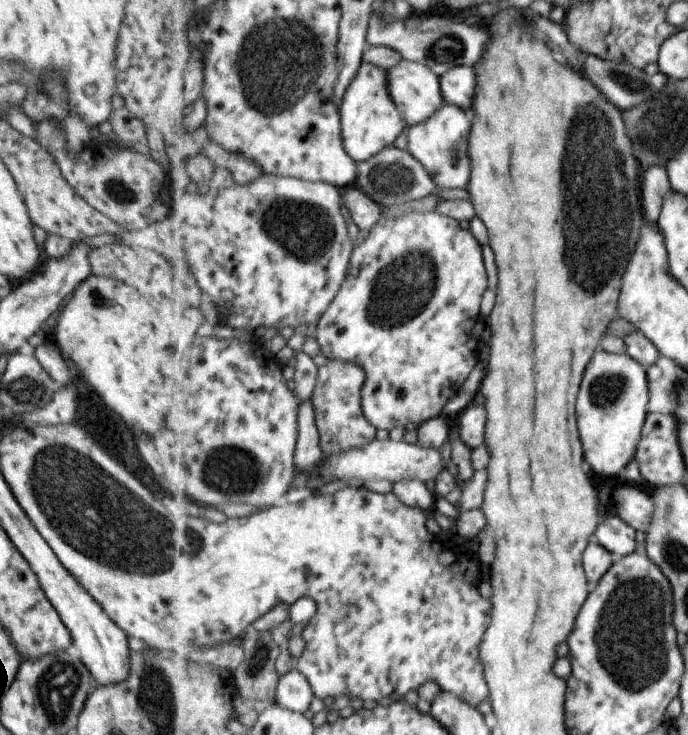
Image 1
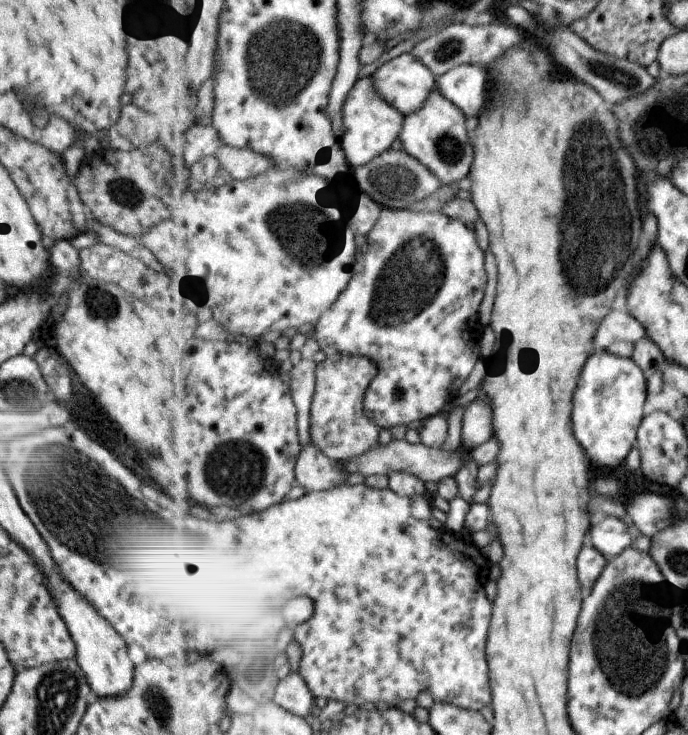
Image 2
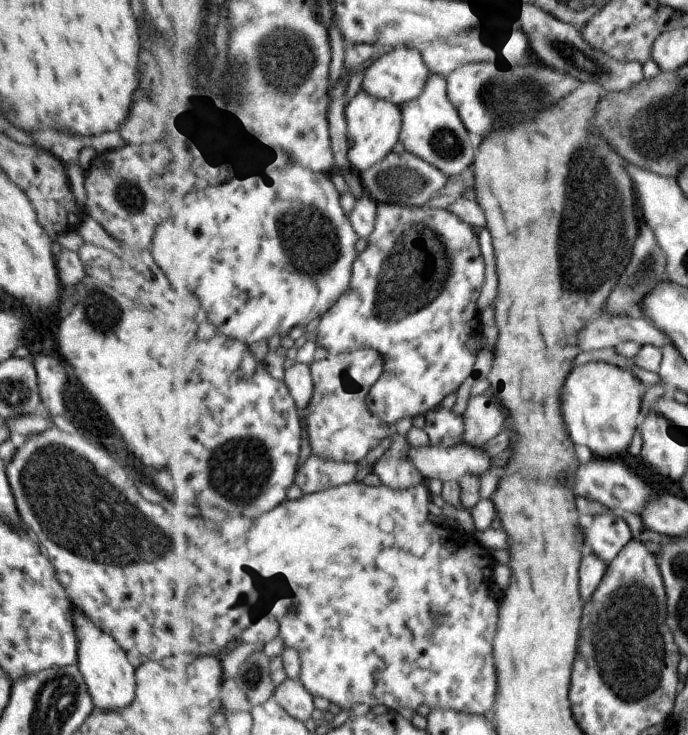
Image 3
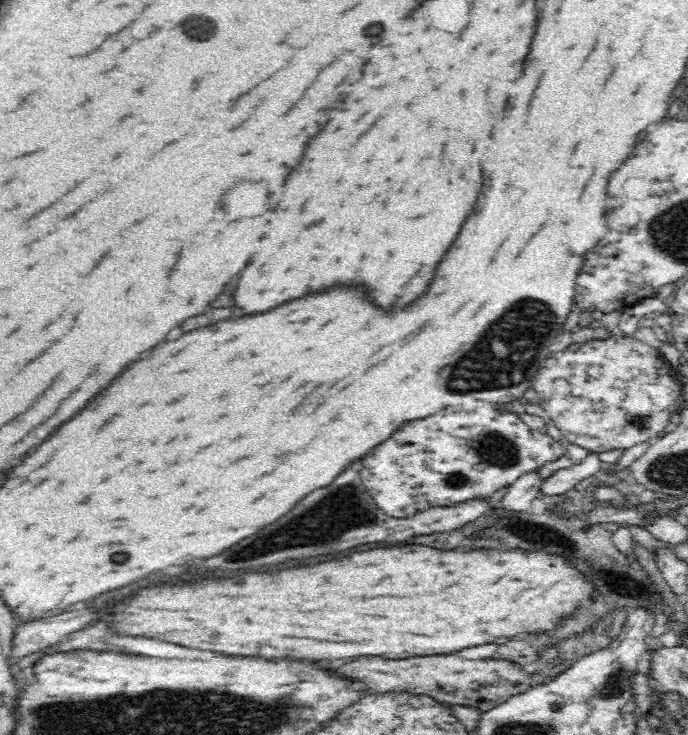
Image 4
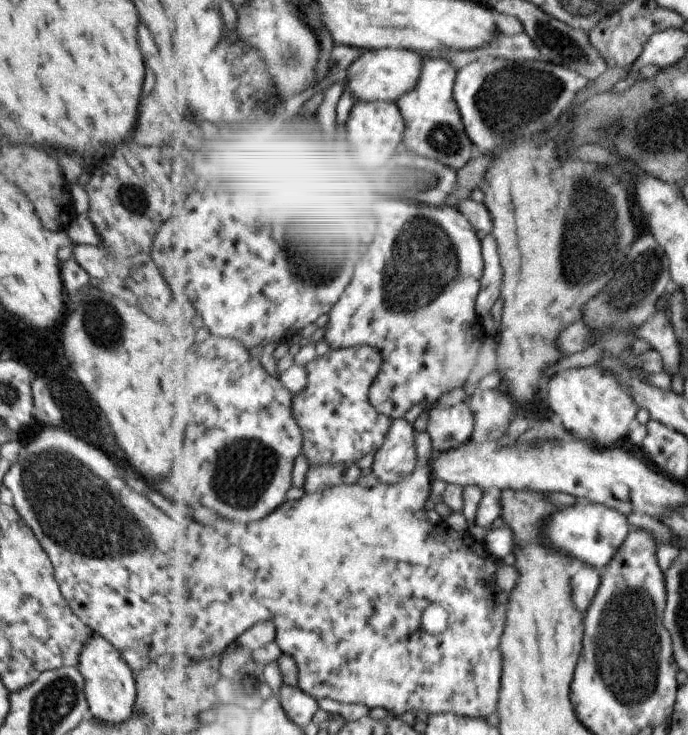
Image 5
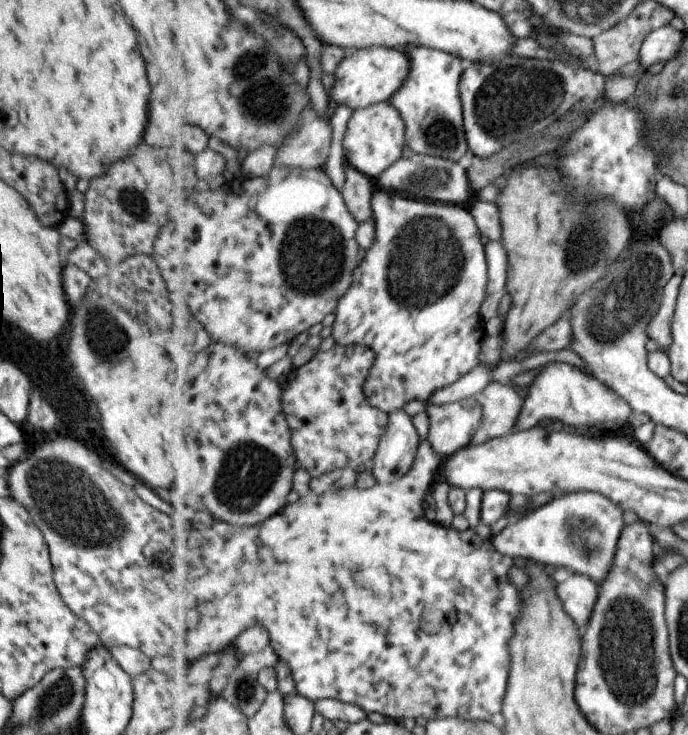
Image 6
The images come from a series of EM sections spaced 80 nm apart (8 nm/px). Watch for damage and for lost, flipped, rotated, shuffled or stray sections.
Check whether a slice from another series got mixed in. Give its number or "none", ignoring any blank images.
4

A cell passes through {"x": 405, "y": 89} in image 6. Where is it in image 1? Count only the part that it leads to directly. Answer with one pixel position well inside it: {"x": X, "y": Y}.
{"x": 442, "y": 144}

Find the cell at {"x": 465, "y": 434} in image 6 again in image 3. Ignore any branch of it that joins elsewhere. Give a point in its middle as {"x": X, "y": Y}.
{"x": 446, "y": 429}

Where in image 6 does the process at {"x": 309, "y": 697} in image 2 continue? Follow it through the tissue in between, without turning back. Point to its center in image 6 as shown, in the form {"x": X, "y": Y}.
{"x": 299, "y": 710}

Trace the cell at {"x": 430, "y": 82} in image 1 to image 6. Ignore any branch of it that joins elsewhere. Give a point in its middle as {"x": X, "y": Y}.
{"x": 369, "y": 76}

